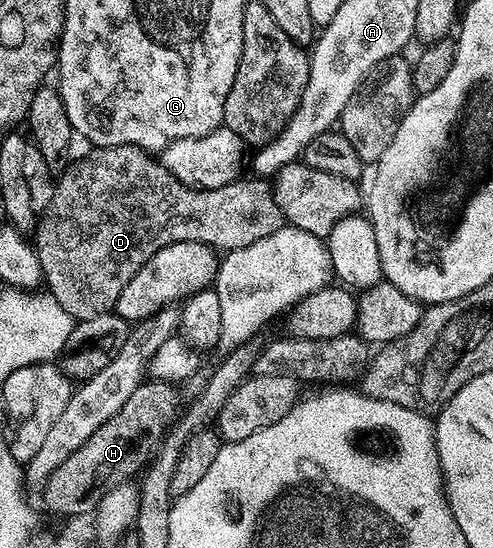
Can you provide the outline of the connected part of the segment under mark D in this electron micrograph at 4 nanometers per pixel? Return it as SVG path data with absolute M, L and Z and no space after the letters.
M133 144L106 146L105 148L93 147L88 151L92 152L86 153L77 164L70 165L64 173L59 173L54 190L54 202L50 202L50 206L39 217L34 228L34 233L36 232L34 247L38 254L38 262L44 271L43 283L46 288L48 284L47 291L55 300L62 301L66 314L70 314L73 321L76 322L86 318L94 318L99 312L113 311L118 302L118 294L122 294L122 290L126 290L126 282L130 282L130 278L134 278L134 274L138 274L138 270L142 270L142 266L146 266L146 262L150 262L150 258L154 258L158 254L158 250L162 250L174 242L208 244L208 232L203 232L200 229L200 204L194 203L195 196L200 192L199 188L187 188L186 185L172 177L159 159L154 160L150 157L153 155Z

